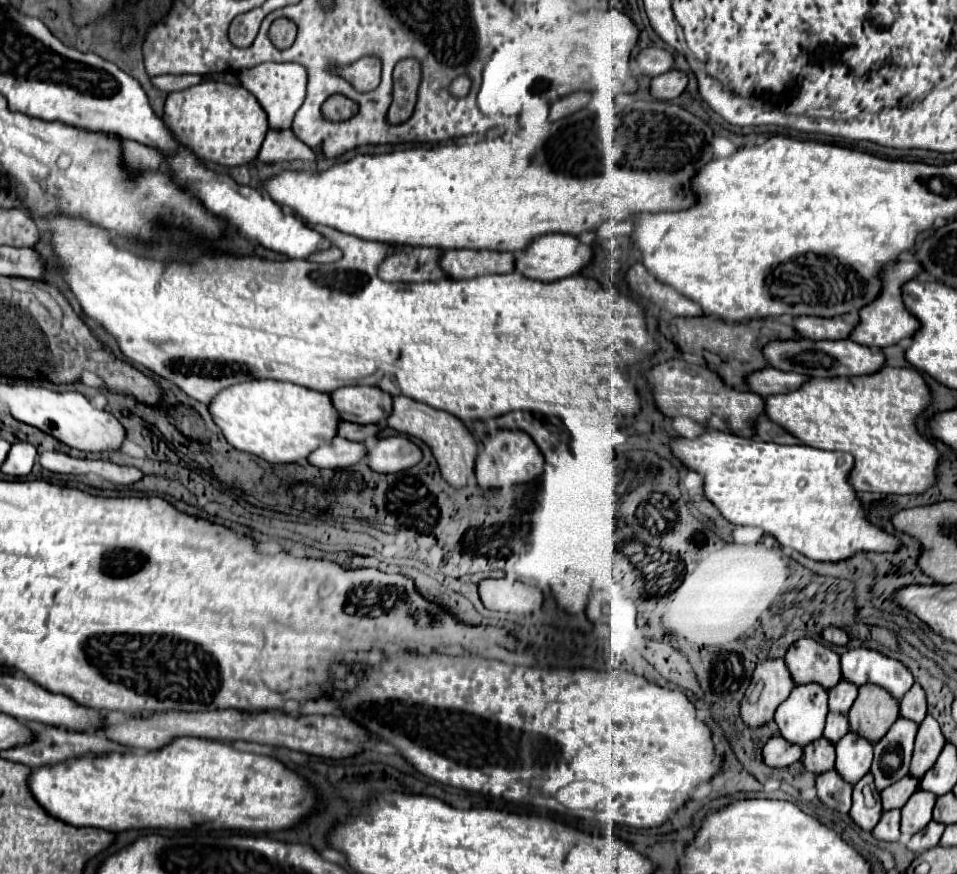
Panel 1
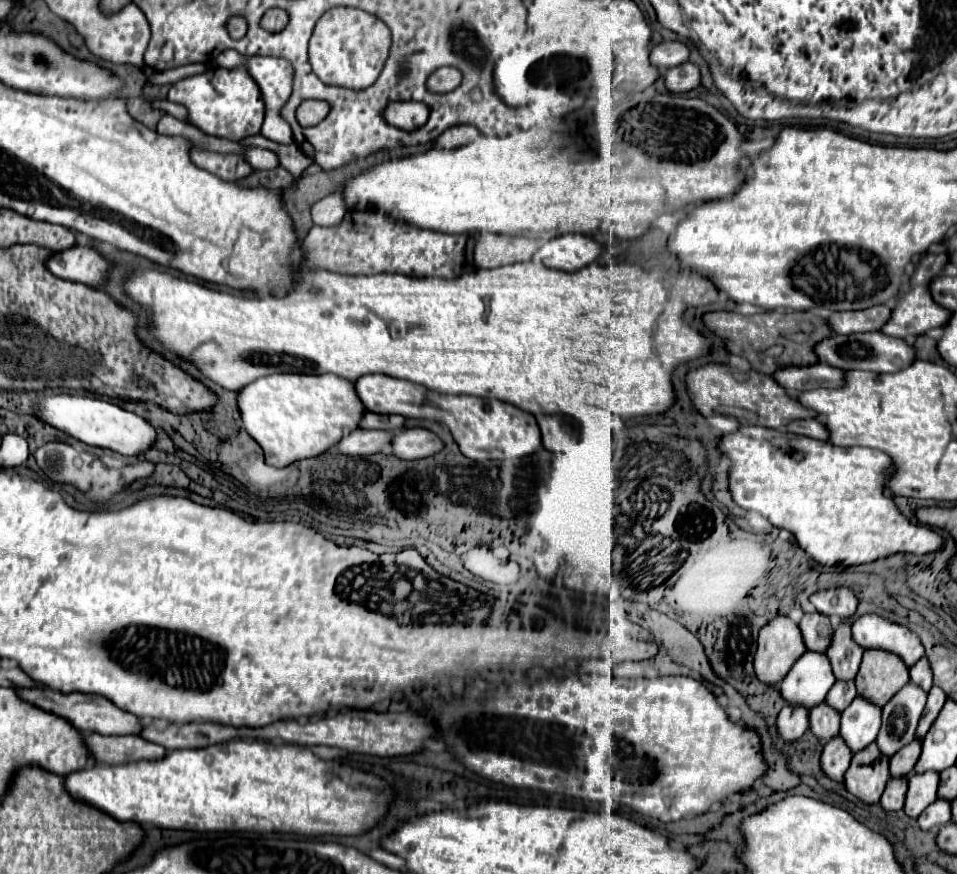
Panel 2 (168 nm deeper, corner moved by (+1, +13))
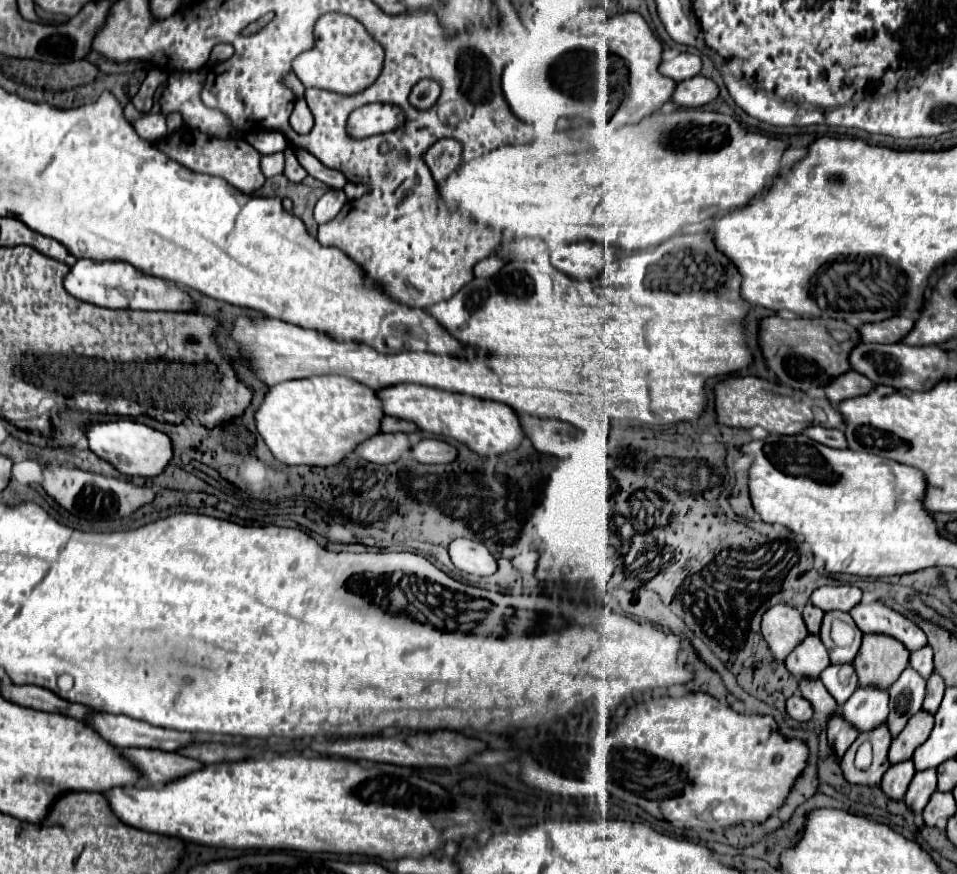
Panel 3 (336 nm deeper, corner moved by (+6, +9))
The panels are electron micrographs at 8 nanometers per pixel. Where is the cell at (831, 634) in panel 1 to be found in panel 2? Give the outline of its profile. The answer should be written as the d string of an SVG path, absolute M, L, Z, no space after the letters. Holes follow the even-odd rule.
M838 587L838 589L828 589L828 591L818 591L810 597L810 603L816 607L816 611L832 617L852 617L856 613L858 601L854 597L854 593L846 587Z

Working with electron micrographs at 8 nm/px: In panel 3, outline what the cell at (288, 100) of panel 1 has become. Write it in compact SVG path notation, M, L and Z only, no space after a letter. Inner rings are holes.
M263 130L252 132L247 135L247 141L261 153L261 155L271 155L275 151L284 151L288 142L284 135L274 130Z

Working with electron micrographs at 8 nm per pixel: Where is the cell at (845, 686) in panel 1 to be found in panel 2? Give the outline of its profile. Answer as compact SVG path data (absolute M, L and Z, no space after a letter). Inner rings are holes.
M836 625L832 645L826 653L836 681L854 681L862 653L864 651L850 637L850 625Z

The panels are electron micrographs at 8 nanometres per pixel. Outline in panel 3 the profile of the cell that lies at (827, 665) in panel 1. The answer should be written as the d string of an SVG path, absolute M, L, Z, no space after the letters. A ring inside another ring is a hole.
M807 603L805 605L805 609L803 609L803 619L805 619L805 625L807 625L807 629L809 629L809 633L819 633L819 629L821 629L821 621L823 621L823 611L819 609L819 607L815 607L815 605L811 605L811 603Z

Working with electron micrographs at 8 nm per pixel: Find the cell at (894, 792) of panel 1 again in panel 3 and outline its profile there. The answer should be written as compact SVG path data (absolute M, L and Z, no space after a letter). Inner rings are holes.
M923 709L915 713L915 717L911 717L911 721L905 725L899 737L893 739L891 749L889 749L889 763L895 765L895 763L911 759L915 749L929 737L933 725L935 725L933 715L923 713Z

